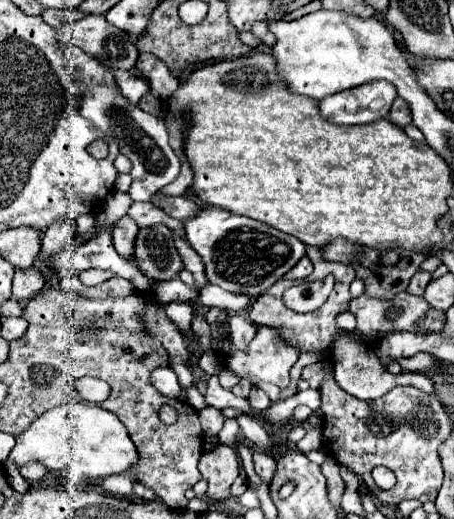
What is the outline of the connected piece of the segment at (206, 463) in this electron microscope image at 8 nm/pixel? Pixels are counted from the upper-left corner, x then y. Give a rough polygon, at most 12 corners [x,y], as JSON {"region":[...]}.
{"region":[[217,445],[205,451],[198,469],[211,501],[229,495],[237,479],[235,449]]}

